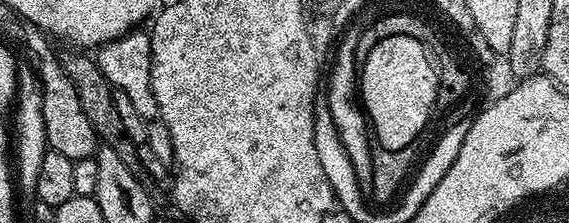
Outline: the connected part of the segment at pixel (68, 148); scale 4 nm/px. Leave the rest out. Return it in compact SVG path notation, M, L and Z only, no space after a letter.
M30 27L28 31L29 41L33 44L33 48L37 48L37 53L41 56L39 88L43 98L41 113L43 114L43 126L48 147L59 154L67 154L67 158L71 158L73 161L90 159L99 147L99 139L91 122L83 114L79 94L76 92L71 78L62 68L62 61L58 54L56 56L49 49L50 41L47 39L46 33L35 27Z

